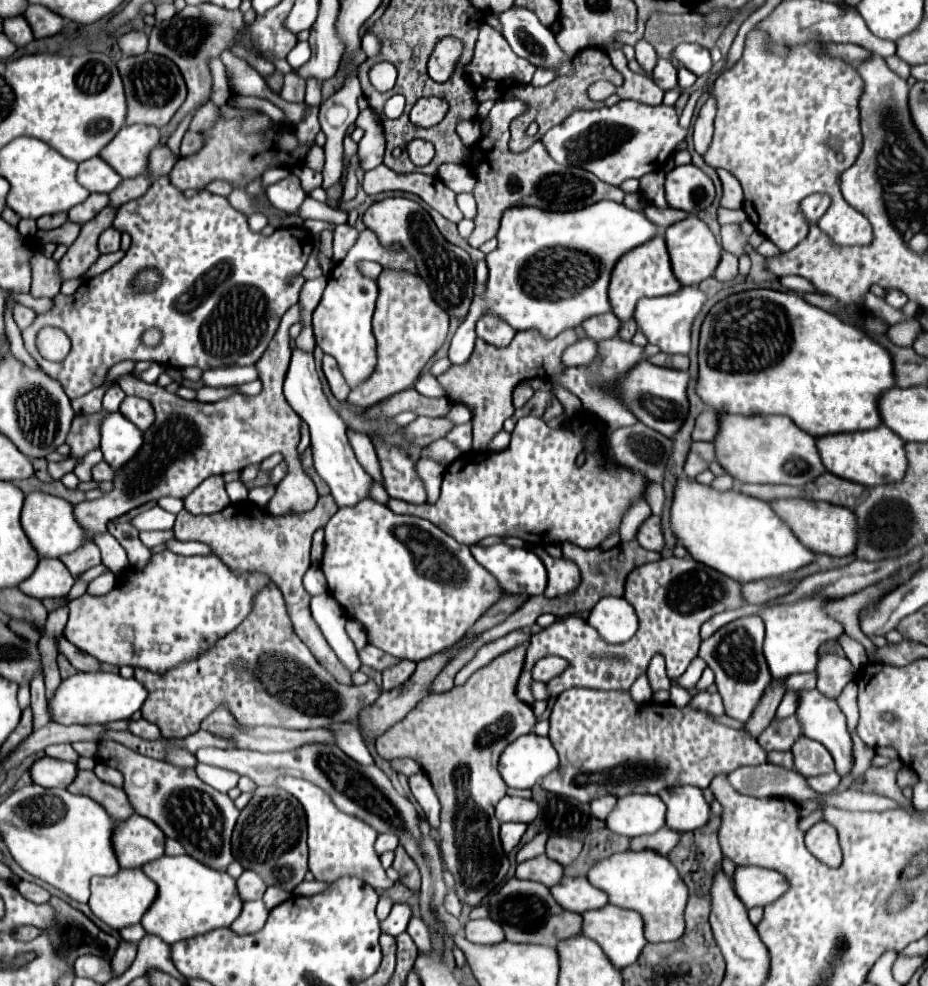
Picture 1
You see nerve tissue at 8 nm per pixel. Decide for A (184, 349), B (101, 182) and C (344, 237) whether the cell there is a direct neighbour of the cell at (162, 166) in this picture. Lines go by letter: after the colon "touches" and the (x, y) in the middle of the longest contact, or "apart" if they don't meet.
A: touches (159, 177)
B: apart
C: apart

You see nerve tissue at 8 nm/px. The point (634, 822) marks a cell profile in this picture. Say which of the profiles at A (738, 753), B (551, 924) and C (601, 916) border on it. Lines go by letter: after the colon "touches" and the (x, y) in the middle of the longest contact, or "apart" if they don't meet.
A: touches (638, 793)
B: apart
C: apart

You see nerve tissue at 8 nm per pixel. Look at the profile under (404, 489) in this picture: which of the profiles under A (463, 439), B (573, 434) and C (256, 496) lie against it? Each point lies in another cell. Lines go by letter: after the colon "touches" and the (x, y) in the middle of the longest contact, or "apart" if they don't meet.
A: apart
B: touches (407, 501)
C: apart

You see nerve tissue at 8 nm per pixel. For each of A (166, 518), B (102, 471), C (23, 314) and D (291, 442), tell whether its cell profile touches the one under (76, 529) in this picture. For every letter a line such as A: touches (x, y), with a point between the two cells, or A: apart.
A: apart
B: apart
C: apart
D: touches (80, 523)

